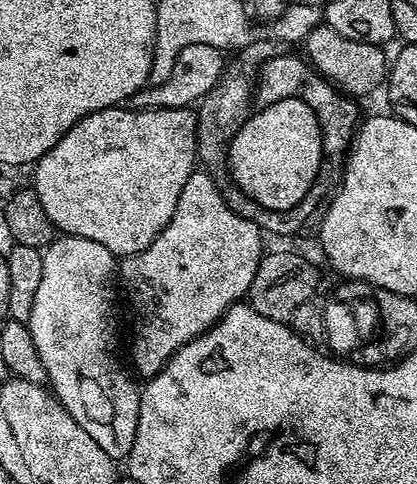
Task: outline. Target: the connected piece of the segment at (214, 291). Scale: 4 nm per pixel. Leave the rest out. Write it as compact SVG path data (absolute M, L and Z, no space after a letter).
M195 171L190 174L188 183L184 183L184 191L180 191L180 199L176 199L176 211L172 211L172 219L168 219L164 231L160 231L144 251L121 258L120 289L126 292L126 301L130 304L130 357L134 360L133 372L139 378L155 377L180 347L212 328L233 305L247 296L264 256L260 225L259 229L256 222L241 217L222 198L217 183L208 174Z

